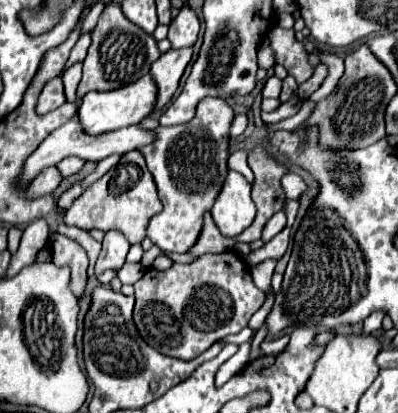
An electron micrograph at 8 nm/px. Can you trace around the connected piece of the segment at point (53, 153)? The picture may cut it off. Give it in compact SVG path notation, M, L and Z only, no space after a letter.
M75 115L71 121L67 121L61 129L57 129L55 133L51 133L51 137L47 137L43 141L43 145L39 145L39 149L25 161L25 167L23 167L23 175L21 179L27 183L31 183L43 167L47 165L57 165L61 159L69 157L69 155L75 155L75 157L81 157L85 161L101 161L109 155L125 155L141 145L149 145L153 143L153 131L143 131L139 129L137 125L133 127L127 127L127 129L117 129L117 131L111 131L111 133L103 133L103 135L91 135L87 131L83 131L83 127L79 125L79 117Z

